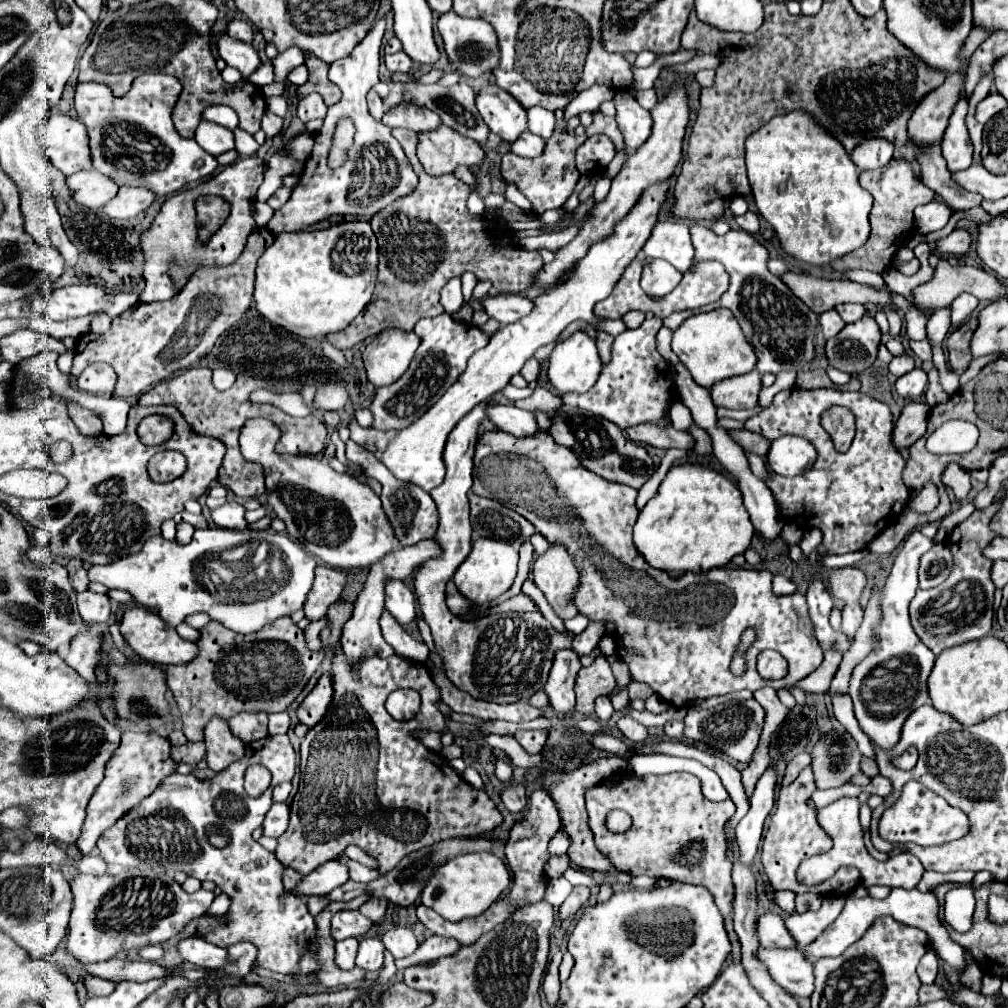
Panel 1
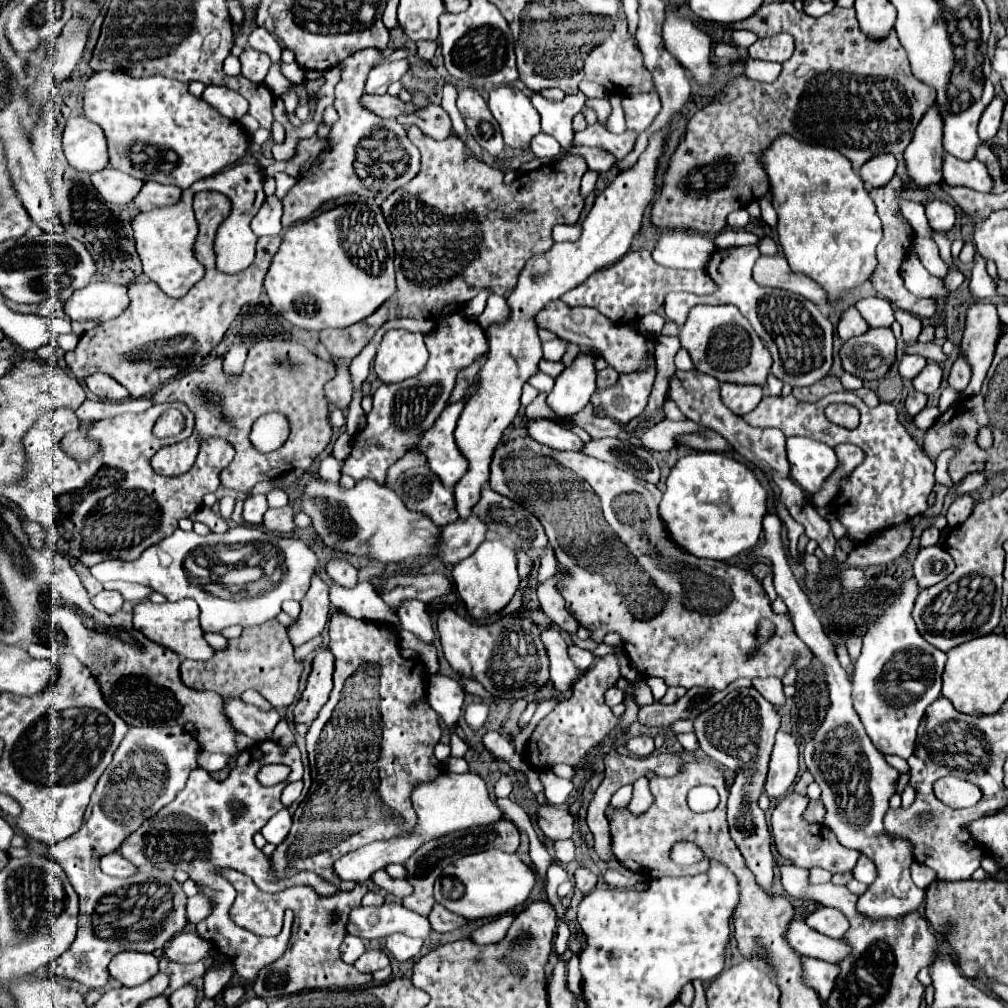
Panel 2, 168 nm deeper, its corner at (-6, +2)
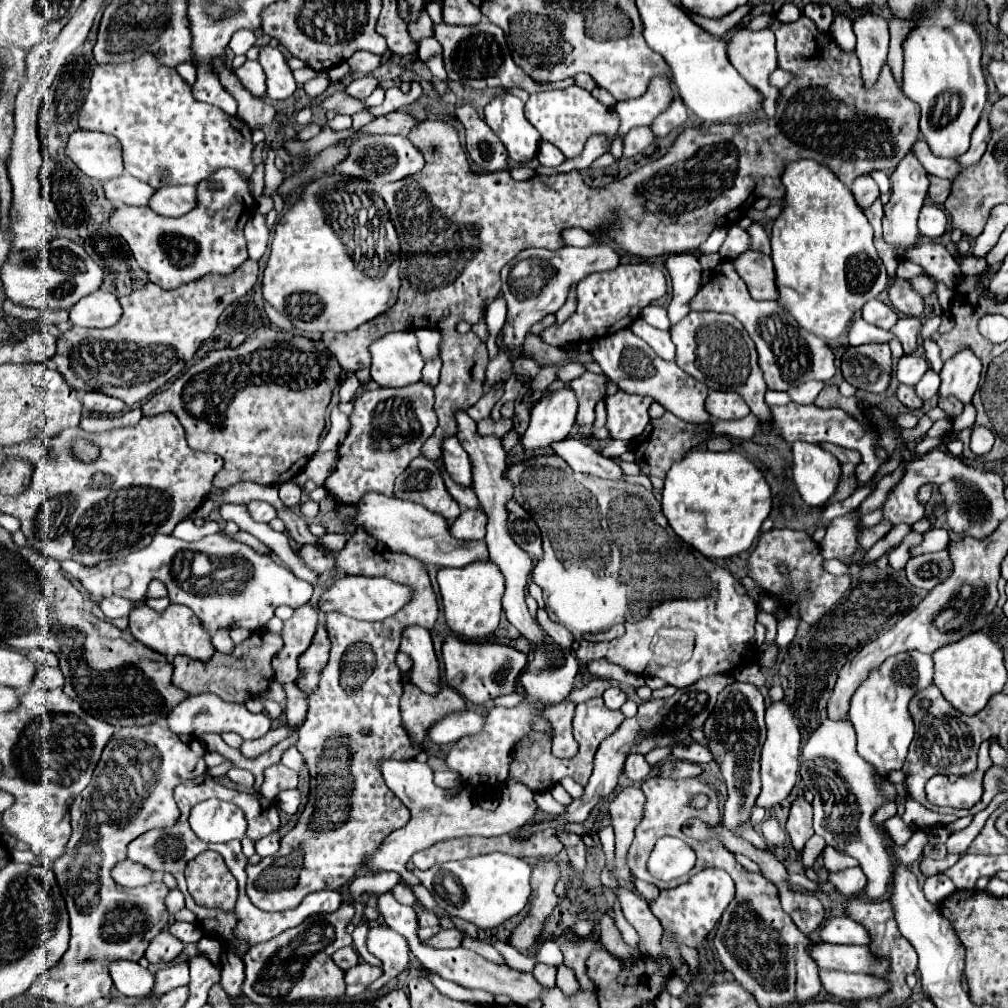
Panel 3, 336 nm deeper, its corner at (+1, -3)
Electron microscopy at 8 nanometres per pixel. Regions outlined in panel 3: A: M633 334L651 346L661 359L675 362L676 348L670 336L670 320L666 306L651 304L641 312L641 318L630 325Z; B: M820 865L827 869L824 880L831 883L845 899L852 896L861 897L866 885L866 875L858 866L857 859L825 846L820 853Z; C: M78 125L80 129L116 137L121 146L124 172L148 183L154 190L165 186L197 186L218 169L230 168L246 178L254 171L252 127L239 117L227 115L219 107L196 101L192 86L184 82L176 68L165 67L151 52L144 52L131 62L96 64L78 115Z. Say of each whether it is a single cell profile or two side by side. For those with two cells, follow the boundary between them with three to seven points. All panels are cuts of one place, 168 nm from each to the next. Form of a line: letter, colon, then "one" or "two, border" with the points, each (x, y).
A: two, border (641, 316), (653, 326), (669, 330)
B: two, border (857, 866), (843, 868), (825, 875)
C: one

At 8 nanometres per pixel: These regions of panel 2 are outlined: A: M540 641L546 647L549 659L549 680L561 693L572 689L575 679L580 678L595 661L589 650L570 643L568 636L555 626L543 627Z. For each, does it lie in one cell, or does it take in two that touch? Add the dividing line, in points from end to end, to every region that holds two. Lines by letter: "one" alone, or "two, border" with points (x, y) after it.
A: two, border (570, 643), (567, 647), (568, 657), (573, 665), (582, 671)

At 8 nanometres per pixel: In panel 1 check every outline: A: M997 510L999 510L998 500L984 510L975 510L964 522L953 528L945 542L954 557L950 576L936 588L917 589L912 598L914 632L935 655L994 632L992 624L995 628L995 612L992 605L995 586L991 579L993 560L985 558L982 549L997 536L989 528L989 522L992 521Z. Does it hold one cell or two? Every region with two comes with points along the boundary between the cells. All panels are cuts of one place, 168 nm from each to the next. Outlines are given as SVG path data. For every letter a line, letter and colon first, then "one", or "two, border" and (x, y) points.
A: one

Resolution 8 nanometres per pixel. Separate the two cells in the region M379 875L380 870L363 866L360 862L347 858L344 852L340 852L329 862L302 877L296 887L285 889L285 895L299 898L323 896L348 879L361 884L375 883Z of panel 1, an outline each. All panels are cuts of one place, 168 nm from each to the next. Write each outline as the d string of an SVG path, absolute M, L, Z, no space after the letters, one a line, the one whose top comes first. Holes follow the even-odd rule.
M344 852L337 853L337 856L333 857L333 859L337 863L344 864L345 868L347 868L349 879L352 879L353 882L361 884L375 883L380 875L380 870L363 866L360 862L347 858Z
M332 859L302 877L296 887L290 890L285 889L285 895L299 898L323 896L344 884L348 879L349 874L344 864L337 863L336 860Z

